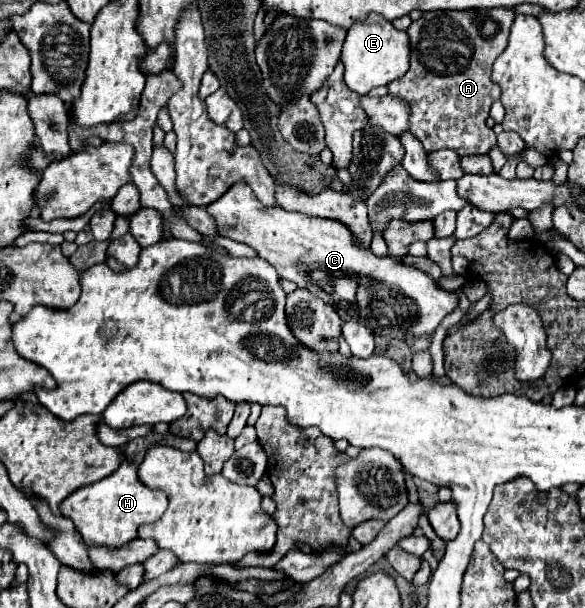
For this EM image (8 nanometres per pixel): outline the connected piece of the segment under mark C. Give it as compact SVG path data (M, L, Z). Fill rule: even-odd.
M234 183L220 199L210 203L206 211L214 219L218 235L250 245L260 259L268 261L278 271L282 279L294 281L298 287L304 287L312 295L318 295L324 303L330 303L344 321L362 321L378 335L404 339L408 335L418 337L424 333L434 333L438 323L458 307L458 297L452 291L442 291L428 273L418 271L414 267L406 267L394 257L378 259L370 249L354 247L348 227L342 227L342 223L338 221L320 219L296 211L284 211L278 203L262 205L246 183ZM360 283L362 283L362 311L356 301L356 289Z

